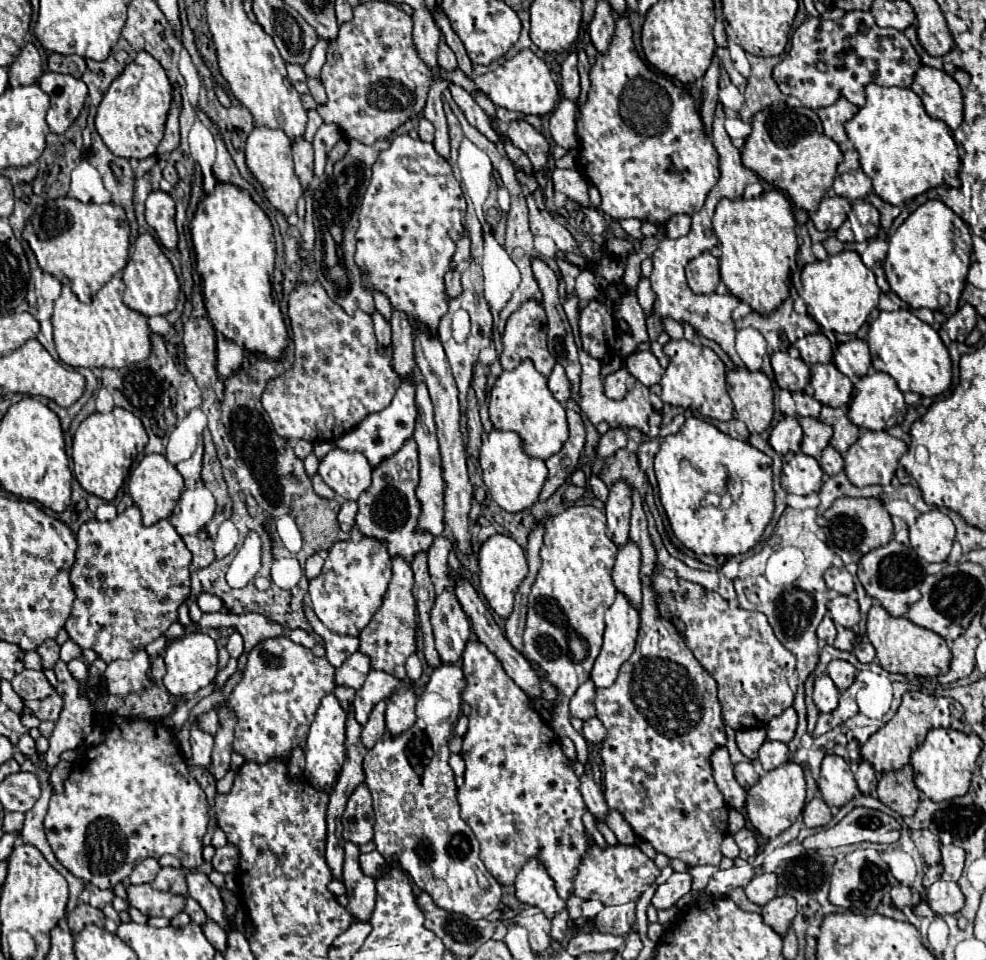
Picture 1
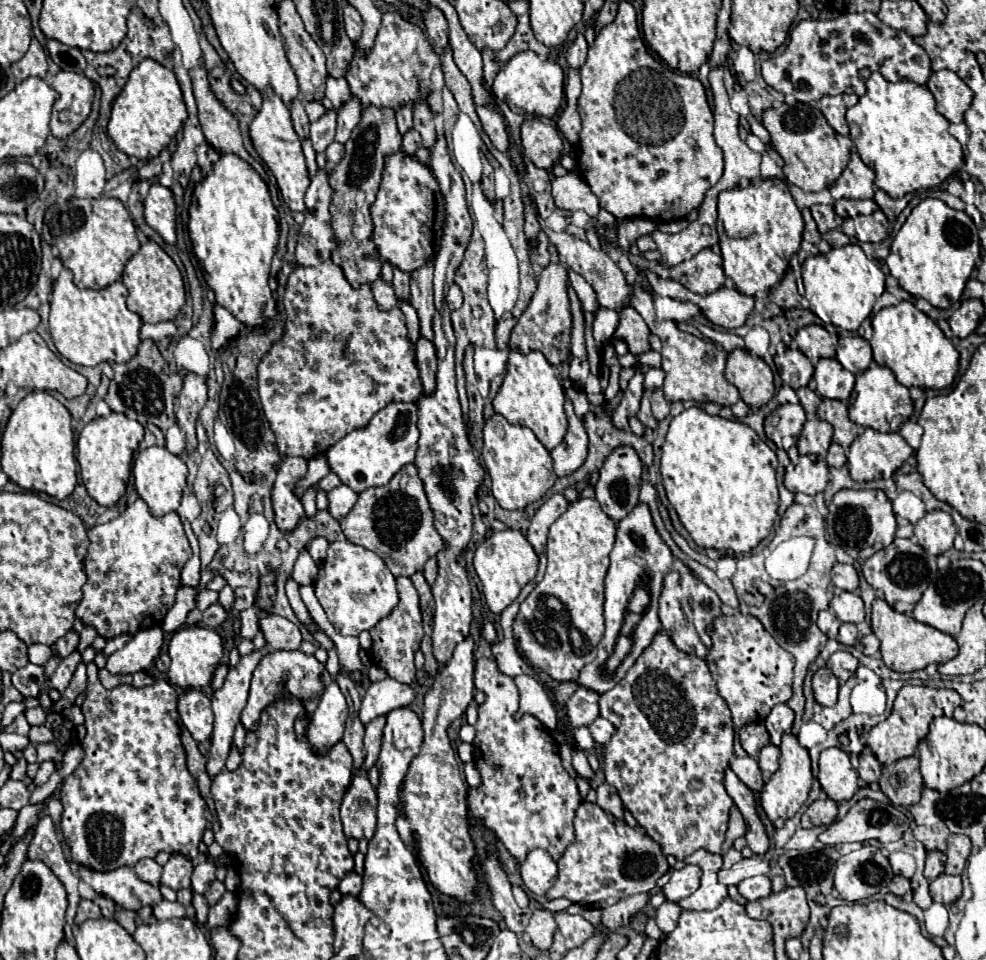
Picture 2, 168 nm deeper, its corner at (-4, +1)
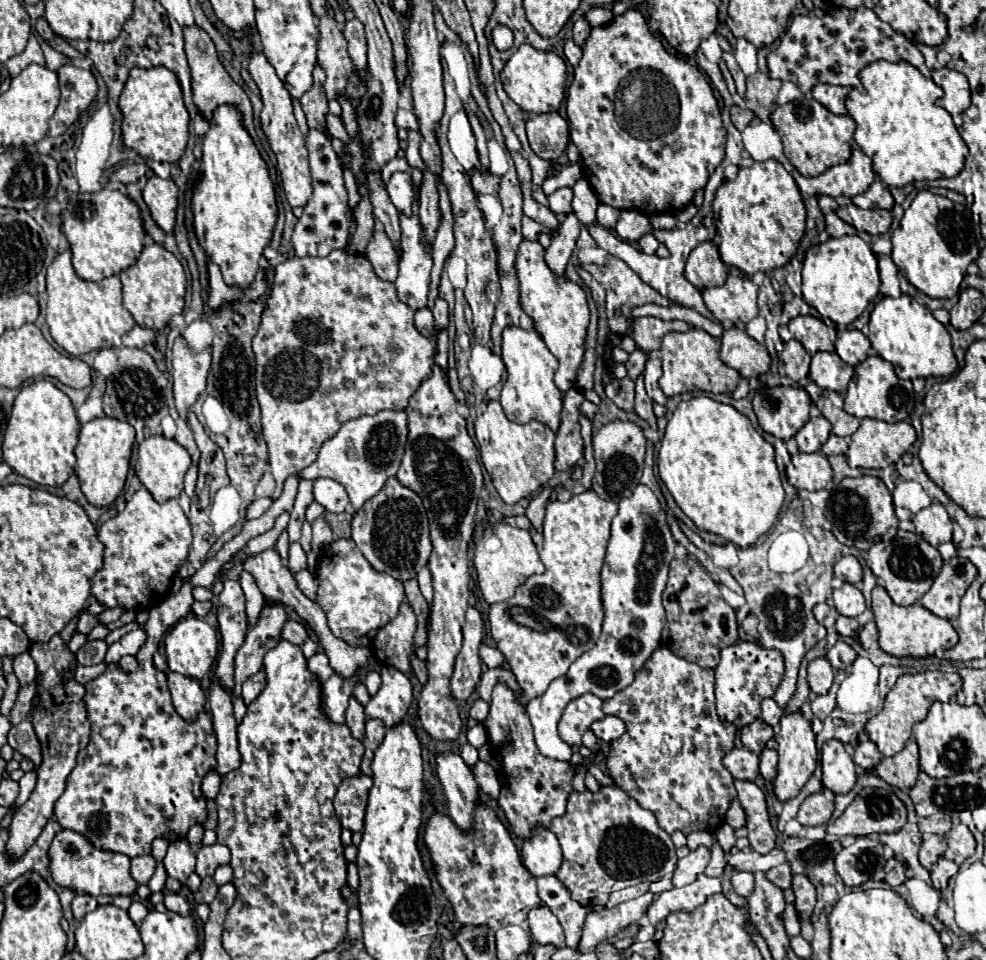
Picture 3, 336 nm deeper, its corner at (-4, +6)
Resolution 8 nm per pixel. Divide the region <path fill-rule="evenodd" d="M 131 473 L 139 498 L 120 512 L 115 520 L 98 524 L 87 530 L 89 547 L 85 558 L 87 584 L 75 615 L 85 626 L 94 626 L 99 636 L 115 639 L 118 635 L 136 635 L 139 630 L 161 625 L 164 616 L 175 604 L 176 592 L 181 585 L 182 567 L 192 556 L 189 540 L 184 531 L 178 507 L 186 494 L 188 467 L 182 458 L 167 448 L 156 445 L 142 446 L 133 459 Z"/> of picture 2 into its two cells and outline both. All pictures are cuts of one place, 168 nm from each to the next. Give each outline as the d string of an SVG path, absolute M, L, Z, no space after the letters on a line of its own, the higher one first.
M161 445L142 446L133 459L131 473L135 479L134 487L140 495L139 498L146 501L153 516L160 517L168 512L178 511L183 495L188 490L187 476L189 474L186 463L179 455L172 454Z
M137 498L120 512L115 520L98 524L87 530L89 547L85 558L87 584L75 615L85 626L94 626L99 636L115 639L118 635L136 635L139 630L161 625L164 616L175 604L181 585L182 567L192 556L189 540L177 511L153 516L144 499Z

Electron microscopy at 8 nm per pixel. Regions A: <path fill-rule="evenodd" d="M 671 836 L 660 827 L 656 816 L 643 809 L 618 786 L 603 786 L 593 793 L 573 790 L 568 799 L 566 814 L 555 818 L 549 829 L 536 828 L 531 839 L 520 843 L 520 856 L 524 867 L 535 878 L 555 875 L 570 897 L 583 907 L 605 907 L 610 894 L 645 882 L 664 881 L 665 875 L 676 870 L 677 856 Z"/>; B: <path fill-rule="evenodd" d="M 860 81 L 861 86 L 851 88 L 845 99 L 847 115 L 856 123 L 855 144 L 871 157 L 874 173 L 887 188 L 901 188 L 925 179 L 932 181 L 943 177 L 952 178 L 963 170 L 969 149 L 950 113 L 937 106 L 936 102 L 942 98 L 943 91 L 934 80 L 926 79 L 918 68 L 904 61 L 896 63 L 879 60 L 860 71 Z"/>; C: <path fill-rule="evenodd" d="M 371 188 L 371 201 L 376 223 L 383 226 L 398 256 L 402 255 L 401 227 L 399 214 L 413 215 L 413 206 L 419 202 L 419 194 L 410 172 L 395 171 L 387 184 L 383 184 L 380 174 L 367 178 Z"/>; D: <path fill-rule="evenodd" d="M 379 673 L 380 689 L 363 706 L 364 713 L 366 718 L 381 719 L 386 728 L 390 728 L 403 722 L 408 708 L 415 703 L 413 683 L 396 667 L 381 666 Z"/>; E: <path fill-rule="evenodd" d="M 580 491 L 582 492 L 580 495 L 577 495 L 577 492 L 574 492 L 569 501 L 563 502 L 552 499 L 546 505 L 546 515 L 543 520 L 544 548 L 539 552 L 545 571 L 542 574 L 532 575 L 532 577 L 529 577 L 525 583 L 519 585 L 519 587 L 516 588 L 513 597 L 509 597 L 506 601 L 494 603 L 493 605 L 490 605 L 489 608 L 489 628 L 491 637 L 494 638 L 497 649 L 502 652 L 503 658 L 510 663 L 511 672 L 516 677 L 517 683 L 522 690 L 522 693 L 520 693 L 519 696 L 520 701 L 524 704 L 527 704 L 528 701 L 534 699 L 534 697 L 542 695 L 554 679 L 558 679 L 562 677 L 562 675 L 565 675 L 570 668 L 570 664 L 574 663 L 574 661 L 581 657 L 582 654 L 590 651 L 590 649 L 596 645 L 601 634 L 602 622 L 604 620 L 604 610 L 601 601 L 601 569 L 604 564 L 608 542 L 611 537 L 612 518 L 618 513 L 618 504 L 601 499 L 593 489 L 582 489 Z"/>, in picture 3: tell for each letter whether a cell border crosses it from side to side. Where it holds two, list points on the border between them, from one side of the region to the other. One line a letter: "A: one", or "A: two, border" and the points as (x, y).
A: two, border (550, 830), (555, 834), (562, 854), (561, 863), (555, 875)
B: one
C: two, border (385, 184), (387, 197), (398, 214)
D: one
E: one

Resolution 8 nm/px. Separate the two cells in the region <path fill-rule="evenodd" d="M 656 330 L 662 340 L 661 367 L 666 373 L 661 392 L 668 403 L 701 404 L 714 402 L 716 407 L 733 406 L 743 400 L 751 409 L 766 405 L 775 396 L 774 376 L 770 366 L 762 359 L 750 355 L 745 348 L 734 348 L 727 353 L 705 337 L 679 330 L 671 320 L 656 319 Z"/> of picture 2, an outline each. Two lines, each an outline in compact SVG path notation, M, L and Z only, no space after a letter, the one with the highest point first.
M656 319L656 330L652 330L662 340L661 367L666 373L661 392L668 403L684 402L686 404L701 404L714 402L716 407L733 406L741 400L738 388L726 380L724 376L727 352L705 337L696 337L693 334L679 330L671 320Z
M745 348L727 353L724 376L739 390L743 402L751 409L766 405L775 396L774 376L762 359L750 355Z

